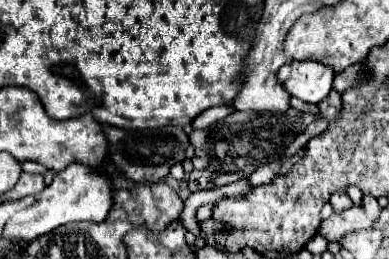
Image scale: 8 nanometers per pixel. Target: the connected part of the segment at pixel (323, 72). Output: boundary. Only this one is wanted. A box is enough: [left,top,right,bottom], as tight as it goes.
[277,61,333,103]

